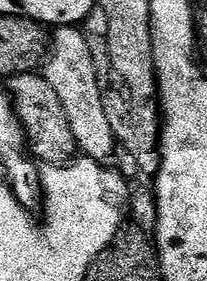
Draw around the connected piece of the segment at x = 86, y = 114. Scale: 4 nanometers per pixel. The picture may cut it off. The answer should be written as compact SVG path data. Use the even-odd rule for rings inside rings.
M61 26L52 33L43 75L47 82L51 82L63 111L67 113L67 122L71 122L71 134L75 134L78 149L92 160L108 161L113 148L115 152L113 131L111 122L107 122L107 113L103 111L103 94L95 74L95 58L91 58L91 46L87 46L87 38L80 27Z

